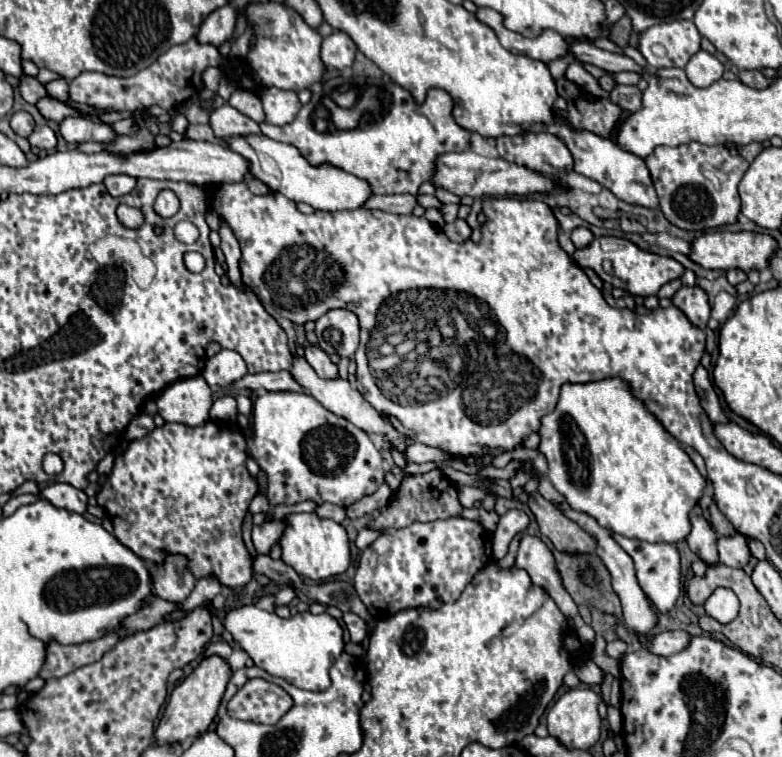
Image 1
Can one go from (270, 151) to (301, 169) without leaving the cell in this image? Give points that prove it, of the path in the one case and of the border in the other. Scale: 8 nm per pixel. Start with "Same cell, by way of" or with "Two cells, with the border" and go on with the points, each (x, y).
Same cell, by way of (287, 160)

